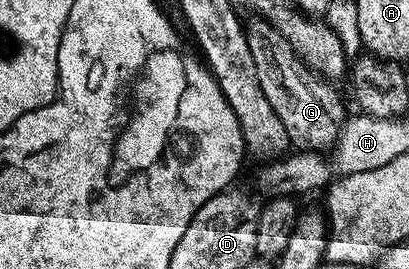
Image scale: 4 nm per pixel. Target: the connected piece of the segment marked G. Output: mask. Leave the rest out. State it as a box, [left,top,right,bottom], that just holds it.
[245,18,348,150]

